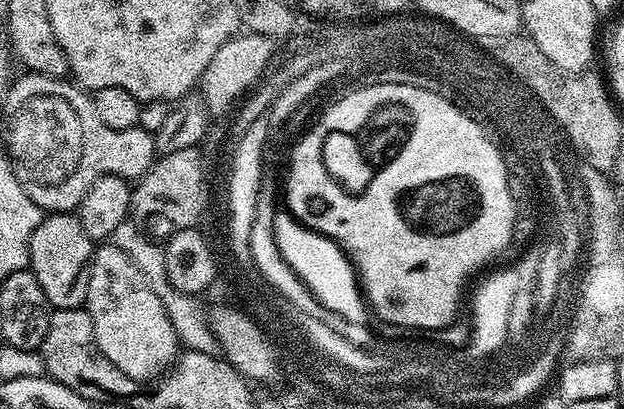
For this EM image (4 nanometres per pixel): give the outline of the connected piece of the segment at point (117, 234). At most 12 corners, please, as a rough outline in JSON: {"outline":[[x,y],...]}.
{"outline":[[123,221],[109,242],[143,273],[183,348],[217,350],[205,310],[166,278],[163,248]]}

